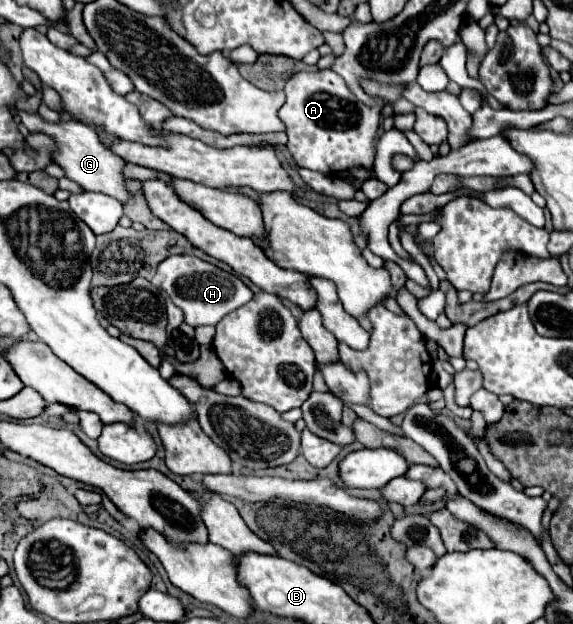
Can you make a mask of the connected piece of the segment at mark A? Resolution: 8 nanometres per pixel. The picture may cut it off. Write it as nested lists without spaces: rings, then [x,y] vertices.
[[[333,70],[297,72],[287,80],[285,94],[287,100],[279,110],[279,118],[287,126],[287,150],[299,168],[335,176],[357,164],[373,166],[381,106],[361,104]]]

